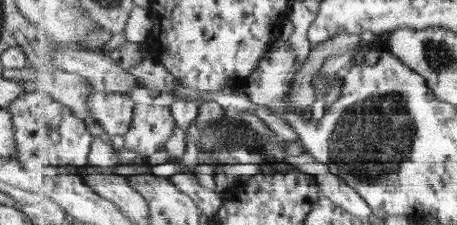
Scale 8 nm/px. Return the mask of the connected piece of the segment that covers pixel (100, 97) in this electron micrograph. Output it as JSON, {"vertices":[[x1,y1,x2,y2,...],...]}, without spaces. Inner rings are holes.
{"vertices":[[96,87,89,96,89,109,109,135,122,137,135,119,135,101,121,92,105,92]]}

